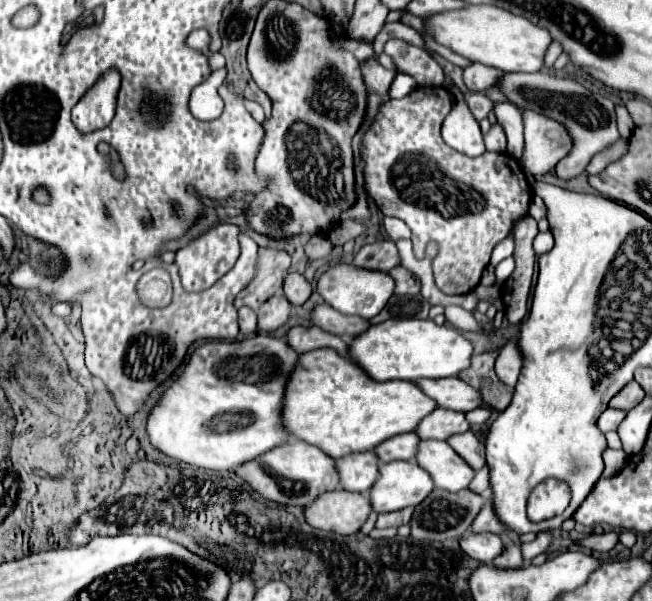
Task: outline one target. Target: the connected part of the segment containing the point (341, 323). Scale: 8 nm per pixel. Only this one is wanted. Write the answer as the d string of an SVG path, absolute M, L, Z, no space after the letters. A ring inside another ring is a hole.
M319 304L311 310L311 324L315 324L339 338L353 338L353 336L365 332L369 326L369 322L365 318L345 316L341 312L335 312L329 304Z

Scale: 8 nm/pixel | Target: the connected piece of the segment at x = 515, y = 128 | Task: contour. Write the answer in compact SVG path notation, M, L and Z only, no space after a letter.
M499 102L495 106L495 116L503 124L503 130L507 134L507 152L513 158L521 158L523 154L523 116L517 106L511 106L509 102Z

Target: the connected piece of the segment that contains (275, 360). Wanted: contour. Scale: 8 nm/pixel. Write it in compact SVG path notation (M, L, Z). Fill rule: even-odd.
M251 336L239 342L205 342L193 350L177 380L163 392L147 418L147 434L151 444L163 454L209 470L233 470L239 462L257 458L267 450L289 440L281 424L281 406L287 378L297 362L297 352L281 338Z

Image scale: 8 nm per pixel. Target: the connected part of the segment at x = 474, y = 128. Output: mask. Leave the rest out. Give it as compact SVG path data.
M445 76L443 80L443 86L449 88L451 92L451 112L447 114L445 122L443 122L443 128L441 128L441 134L443 134L443 140L467 154L467 156L479 156L485 152L485 144L483 144L483 134L481 134L481 128L479 128L479 122L475 120L475 116L471 114L467 102L463 100L465 94L453 84L453 80L449 76Z

